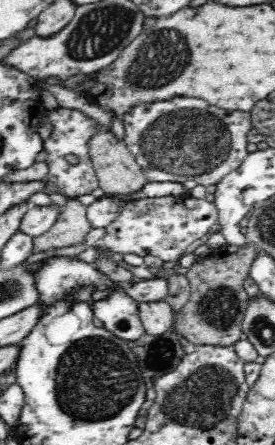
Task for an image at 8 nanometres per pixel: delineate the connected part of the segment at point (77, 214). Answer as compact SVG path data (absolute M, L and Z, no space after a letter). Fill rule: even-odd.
M69 198L51 229L37 237L32 237L32 253L75 245L83 241L91 228L86 216L86 207L81 206L75 198Z

